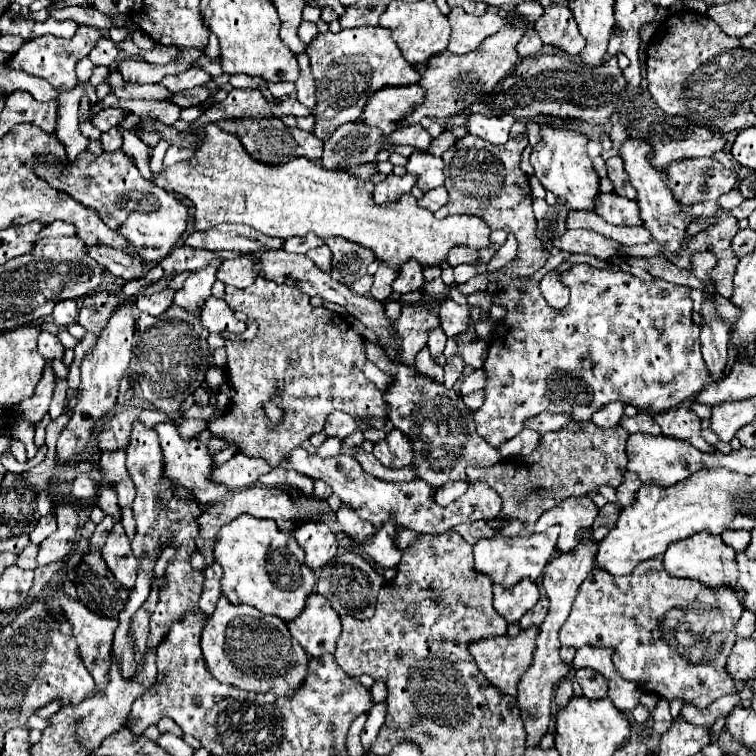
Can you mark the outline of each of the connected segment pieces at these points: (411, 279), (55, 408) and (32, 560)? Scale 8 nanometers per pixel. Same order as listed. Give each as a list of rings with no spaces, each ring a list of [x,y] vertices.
[[[410,259],[406,265],[402,265],[398,277],[394,279],[394,285],[392,285],[392,291],[396,295],[406,295],[410,291],[416,291],[420,289],[424,283],[422,279],[422,267],[418,265],[416,259]]]
[[[56,379],[56,389],[52,395],[52,403],[50,403],[50,417],[56,419],[64,413],[64,405],[66,405],[66,391],[68,391],[68,383],[64,379]]]
[[[26,545],[26,549],[22,553],[18,553],[18,559],[16,559],[16,565],[20,569],[36,569],[36,553],[38,553],[38,547],[36,545]]]

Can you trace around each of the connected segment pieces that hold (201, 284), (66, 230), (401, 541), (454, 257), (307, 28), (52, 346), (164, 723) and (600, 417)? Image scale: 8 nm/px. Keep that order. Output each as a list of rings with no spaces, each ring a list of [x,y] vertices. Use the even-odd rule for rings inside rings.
[[[216,259],[208,267],[194,271],[186,279],[184,287],[176,293],[174,305],[186,309],[188,313],[200,313],[200,305],[212,297],[212,285],[216,281],[216,269],[218,269],[220,263],[222,261]]]
[[[54,221],[50,225],[46,225],[40,233],[40,239],[44,237],[60,237],[60,235],[76,235],[76,229],[74,225],[70,223],[62,223],[62,221]]]
[[[402,529],[402,531],[398,531],[398,533],[396,533],[396,539],[394,539],[394,543],[398,545],[398,549],[406,551],[406,549],[408,549],[408,545],[415,543],[419,536],[420,534],[415,531],[410,529]]]
[[[456,247],[456,249],[452,249],[450,251],[450,267],[456,267],[456,265],[460,265],[460,263],[474,263],[476,261],[476,253],[464,253],[464,247]]]
[[[302,21],[302,23],[300,23],[300,29],[298,29],[298,37],[300,37],[300,41],[302,41],[304,45],[308,45],[308,41],[314,39],[314,35],[318,35],[316,25],[314,25],[314,23],[306,23],[306,21]]]
[[[42,331],[40,337],[38,337],[38,353],[40,353],[44,359],[62,359],[64,347],[62,347],[62,343],[56,339],[56,335],[50,335],[50,333]]]
[[[164,717],[162,718],[158,724],[158,730],[160,733],[172,733],[178,737],[182,737],[184,735],[184,731],[170,718]]]
[[[614,401],[604,409],[600,409],[598,413],[594,413],[592,423],[596,423],[598,427],[616,427],[622,417],[624,417],[624,405],[620,401]]]

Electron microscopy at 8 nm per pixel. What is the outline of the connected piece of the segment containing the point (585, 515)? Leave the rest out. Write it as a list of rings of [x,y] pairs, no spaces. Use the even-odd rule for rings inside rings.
[[[568,497],[560,505],[542,513],[536,521],[536,531],[544,531],[550,525],[560,523],[562,531],[558,537],[558,551],[566,553],[576,545],[576,533],[580,527],[590,527],[598,515],[598,507],[590,497]]]

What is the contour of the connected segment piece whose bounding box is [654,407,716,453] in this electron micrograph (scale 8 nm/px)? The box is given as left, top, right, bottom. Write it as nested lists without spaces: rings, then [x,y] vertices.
[[[688,407],[668,409],[666,413],[654,415],[654,419],[662,427],[662,435],[688,441],[696,449],[706,451],[706,453],[714,453],[716,451],[714,445],[710,445],[710,443],[704,441],[702,427],[700,427],[700,417],[694,411],[690,411]]]

